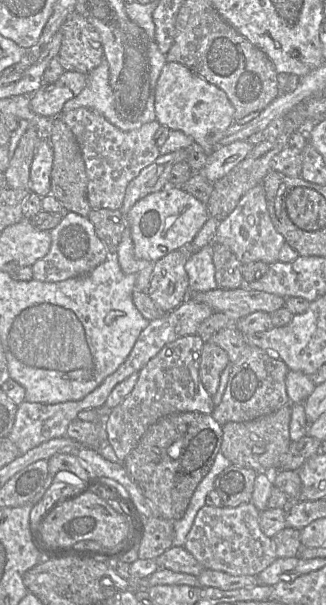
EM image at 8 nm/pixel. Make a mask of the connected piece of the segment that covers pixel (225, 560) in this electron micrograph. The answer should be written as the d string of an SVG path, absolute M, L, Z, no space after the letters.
M252 502L238 507L214 507L206 504L197 512L184 548L204 569L236 576L258 576L277 558L272 538L260 529L260 513Z

